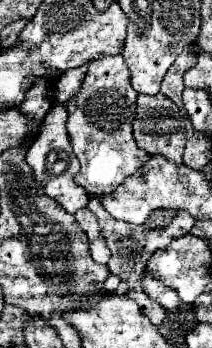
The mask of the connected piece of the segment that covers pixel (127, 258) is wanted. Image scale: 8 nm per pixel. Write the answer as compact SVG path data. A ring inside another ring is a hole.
M91 198L89 204L87 204L87 208L99 218L99 228L101 228L101 232L103 232L107 244L109 244L109 250L111 250L111 258L109 258L109 262L107 262L109 270L111 270L113 274L117 274L119 278L123 278L123 280L129 282L129 292L127 292L127 296L131 296L131 298L139 304L139 308L143 308L143 312L149 316L149 320L151 320L155 326L161 326L161 324L167 320L165 308L163 308L159 302L155 302L153 298L149 298L149 296L143 292L143 288L141 288L141 284L143 284L143 274L145 274L145 262L151 258L151 254L153 254L155 250L165 248L167 244L171 244L171 240L175 240L175 238L187 234L187 232L191 230L191 226L195 224L195 218L191 218L187 210L179 210L179 212L175 214L175 218L173 218L167 226L163 226L163 228L151 228L151 226L145 226L145 224L135 226L135 224L129 224L129 222L115 220L115 218L103 208L103 204L101 204L99 198Z

